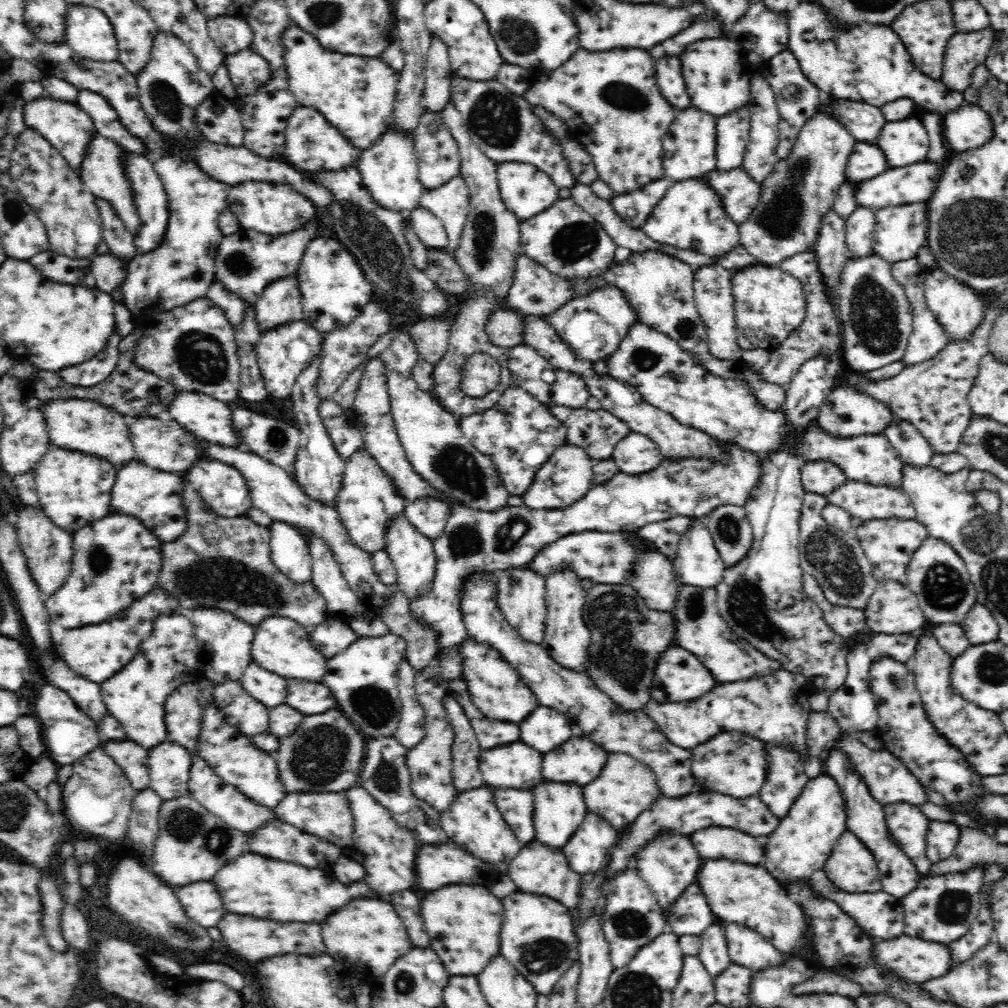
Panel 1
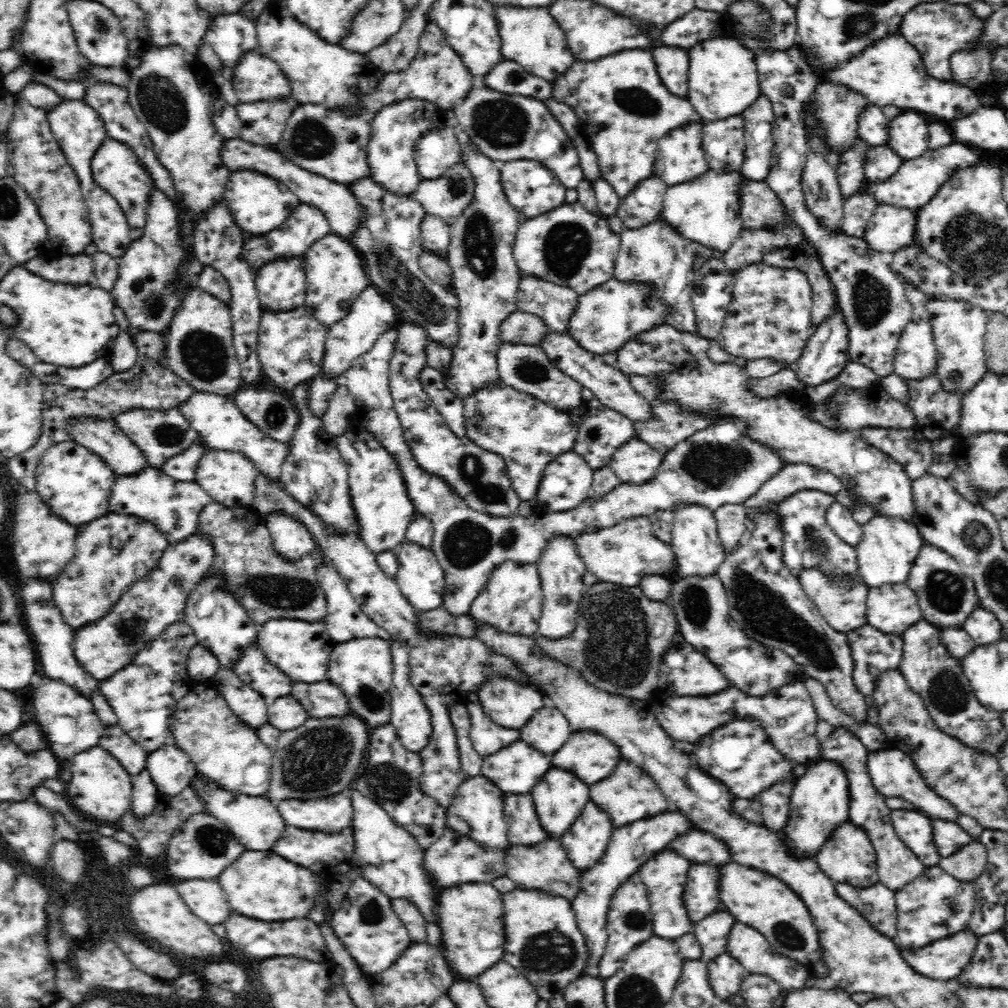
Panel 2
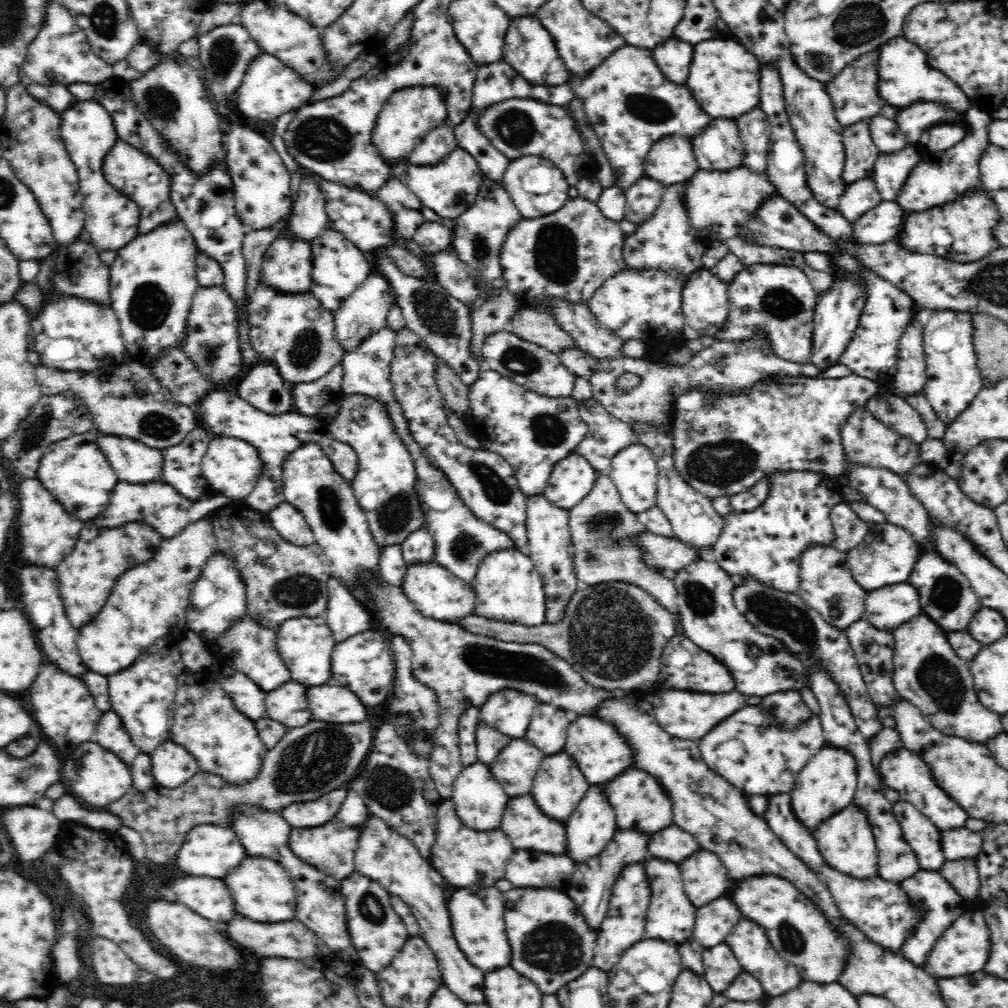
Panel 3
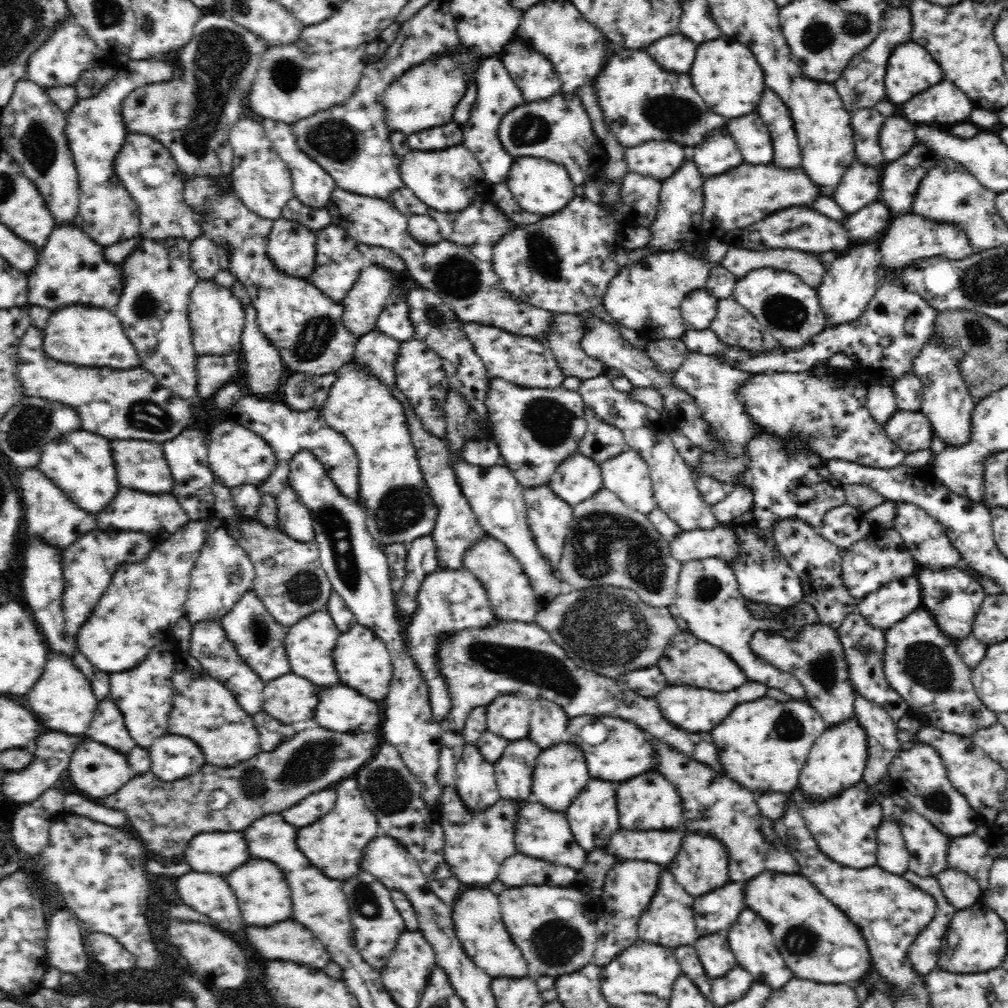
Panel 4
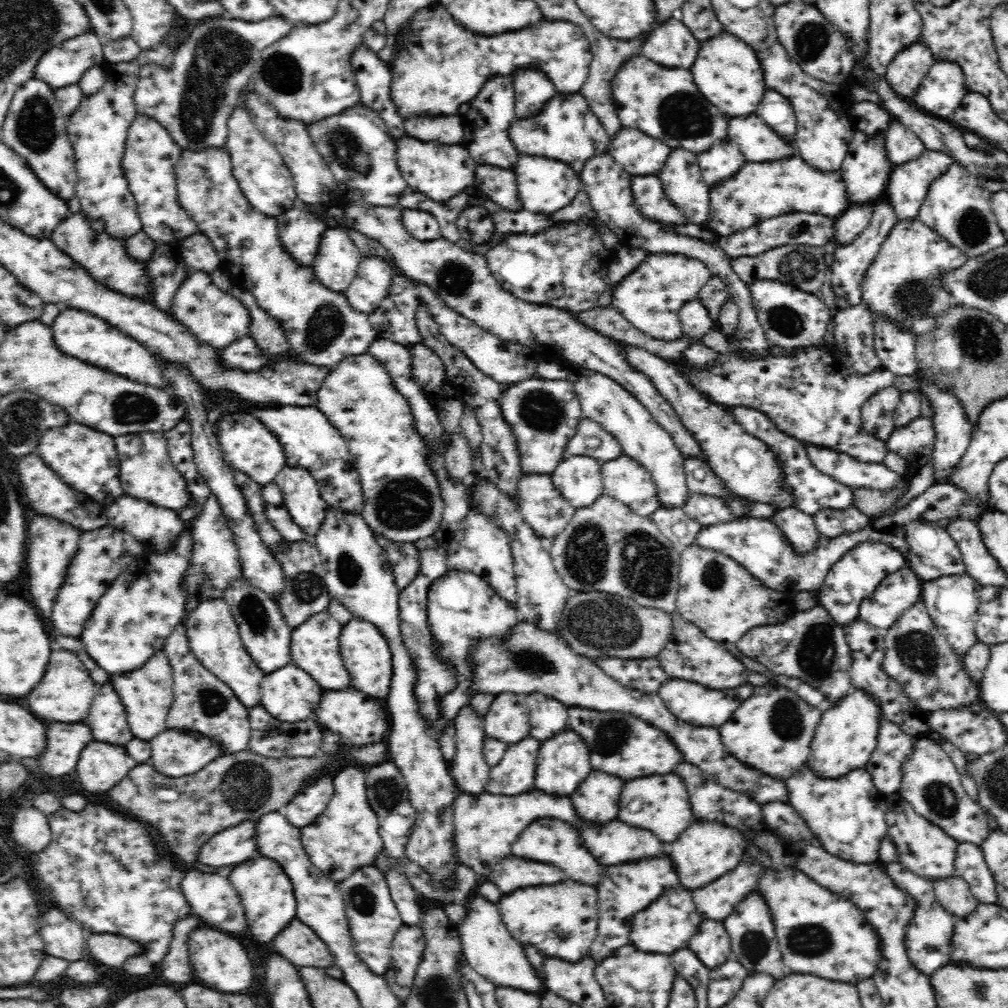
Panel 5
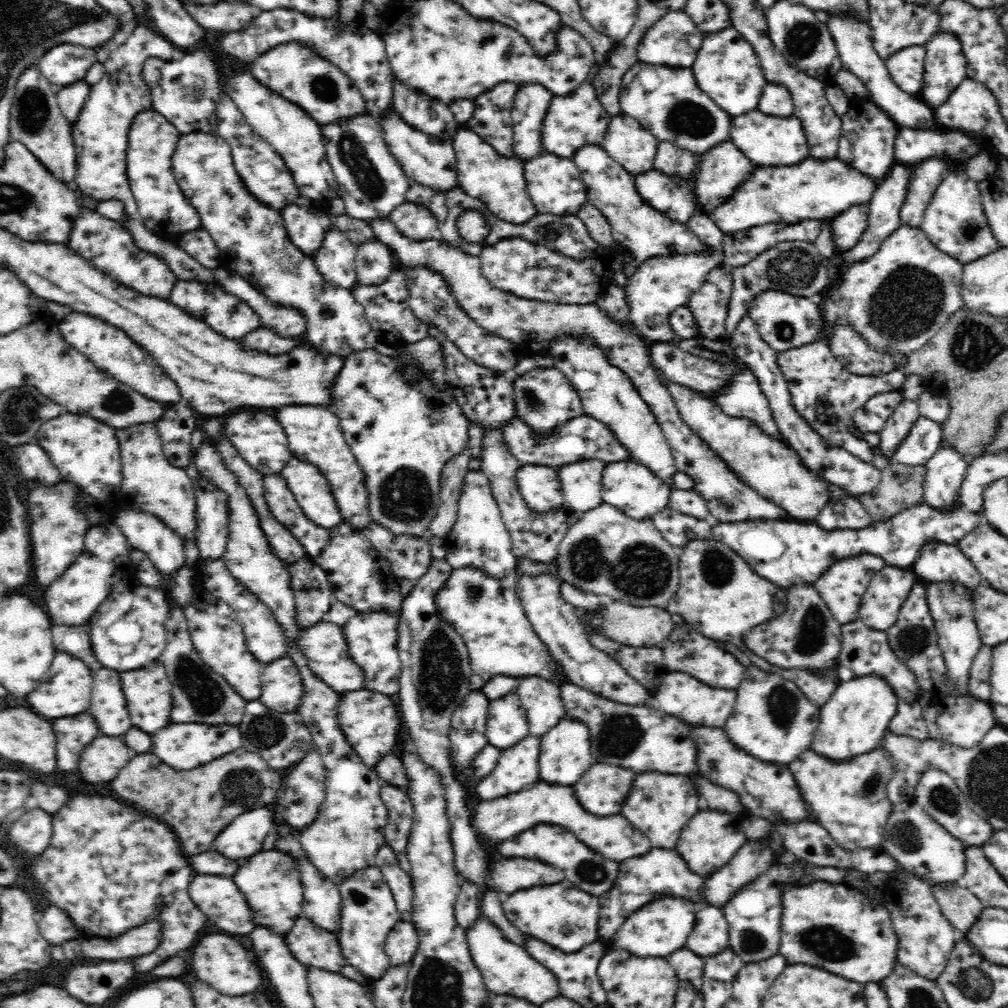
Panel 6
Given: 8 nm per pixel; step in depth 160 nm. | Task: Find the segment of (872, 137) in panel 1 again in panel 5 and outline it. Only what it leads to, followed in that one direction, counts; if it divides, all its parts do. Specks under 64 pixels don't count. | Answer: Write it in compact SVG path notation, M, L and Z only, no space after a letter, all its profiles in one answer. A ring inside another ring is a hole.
M892 117L883 134L886 155L895 165L910 162L925 150L918 136L912 130L908 130L904 124L900 124L898 118Z

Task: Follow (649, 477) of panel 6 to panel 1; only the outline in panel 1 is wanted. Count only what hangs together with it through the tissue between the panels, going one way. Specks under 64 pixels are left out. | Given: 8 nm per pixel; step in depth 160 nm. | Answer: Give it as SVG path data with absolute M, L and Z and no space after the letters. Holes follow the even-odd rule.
M634 431L618 441L611 458L620 472L632 475L650 472L666 460L651 438Z

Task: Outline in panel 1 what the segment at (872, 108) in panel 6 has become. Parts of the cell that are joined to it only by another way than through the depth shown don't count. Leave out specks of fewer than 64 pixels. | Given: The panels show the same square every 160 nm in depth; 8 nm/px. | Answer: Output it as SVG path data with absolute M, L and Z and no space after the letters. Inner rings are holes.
M858 206L845 220L850 259L860 260L875 254L873 248L875 220L875 210Z

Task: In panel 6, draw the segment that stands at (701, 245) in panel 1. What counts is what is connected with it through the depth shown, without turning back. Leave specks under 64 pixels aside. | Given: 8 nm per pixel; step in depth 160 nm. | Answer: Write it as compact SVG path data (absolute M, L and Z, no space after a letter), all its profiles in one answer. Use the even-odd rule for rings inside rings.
M808 158L796 166L758 166L750 172L750 178L744 180L746 182L742 182L730 198L720 200L720 204L708 213L724 234L770 222L800 222L806 218L830 221L850 206L870 202L878 185L872 177L856 172L840 158L825 161Z

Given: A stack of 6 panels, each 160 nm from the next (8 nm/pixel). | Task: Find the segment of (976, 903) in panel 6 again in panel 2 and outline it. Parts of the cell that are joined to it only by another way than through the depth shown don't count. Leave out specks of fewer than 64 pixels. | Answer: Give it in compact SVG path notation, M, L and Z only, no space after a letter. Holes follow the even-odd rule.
M978 839L968 842L954 854L941 857L939 867L958 880L973 882L987 866L988 850Z

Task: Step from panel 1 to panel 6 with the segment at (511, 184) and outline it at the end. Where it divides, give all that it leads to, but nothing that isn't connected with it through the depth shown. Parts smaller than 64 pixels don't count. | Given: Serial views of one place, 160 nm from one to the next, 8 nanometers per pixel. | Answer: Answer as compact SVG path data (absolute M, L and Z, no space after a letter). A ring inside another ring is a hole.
M542 151L534 158L522 159L526 190L540 214L574 215L587 201L586 185L582 181L576 163L569 158Z

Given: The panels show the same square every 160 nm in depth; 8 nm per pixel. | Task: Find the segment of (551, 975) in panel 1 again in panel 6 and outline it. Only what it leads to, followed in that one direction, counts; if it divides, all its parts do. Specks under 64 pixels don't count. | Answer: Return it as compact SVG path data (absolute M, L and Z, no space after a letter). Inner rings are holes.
M568 880L552 886L534 886L530 890L520 890L516 894L510 894L502 906L508 921L512 922L520 932L538 938L562 952L575 953L597 941L600 899L572 886ZM564 926L568 926L568 930L562 930Z

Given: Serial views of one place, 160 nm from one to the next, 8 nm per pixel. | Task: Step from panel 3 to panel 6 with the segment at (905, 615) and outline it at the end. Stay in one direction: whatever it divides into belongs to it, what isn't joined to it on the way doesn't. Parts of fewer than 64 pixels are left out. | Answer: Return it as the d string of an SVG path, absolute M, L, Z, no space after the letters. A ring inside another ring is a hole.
M886 565L874 574L867 586L858 620L874 630L888 630L894 626L902 603L918 581L914 572Z

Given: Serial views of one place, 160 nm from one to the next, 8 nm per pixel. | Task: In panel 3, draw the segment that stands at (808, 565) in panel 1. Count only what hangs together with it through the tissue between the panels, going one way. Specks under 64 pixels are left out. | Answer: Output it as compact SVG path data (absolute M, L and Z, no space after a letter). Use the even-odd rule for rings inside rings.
M780 471L768 477L771 489L762 506L752 512L725 516L722 534L705 559L717 562L730 575L737 574L742 578L753 576L776 590L794 593L797 592L800 582L801 554L816 545L834 547L833 524L829 516L835 504L845 501L840 489L841 478L818 471Z

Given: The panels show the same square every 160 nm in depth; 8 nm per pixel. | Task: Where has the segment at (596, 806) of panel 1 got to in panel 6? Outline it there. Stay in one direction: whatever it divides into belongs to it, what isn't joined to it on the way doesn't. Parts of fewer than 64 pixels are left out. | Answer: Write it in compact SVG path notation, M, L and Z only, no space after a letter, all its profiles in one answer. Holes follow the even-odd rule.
M644 772L634 778L634 786L626 798L622 816L628 818L638 830L642 830L654 848L674 848L682 828L699 811L698 798L699 794L696 794L687 775Z

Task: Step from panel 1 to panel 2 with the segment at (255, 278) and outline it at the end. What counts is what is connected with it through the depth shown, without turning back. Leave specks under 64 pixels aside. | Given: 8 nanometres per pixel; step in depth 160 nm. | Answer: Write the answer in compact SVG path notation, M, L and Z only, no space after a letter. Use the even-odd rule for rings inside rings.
M300 203L287 218L287 221L277 229L271 230L266 234L253 235L250 238L244 237L243 255L249 263L251 272L256 278L258 272L268 266L274 260L288 260L288 258L302 258L319 238L331 233L331 226L324 213L309 204Z

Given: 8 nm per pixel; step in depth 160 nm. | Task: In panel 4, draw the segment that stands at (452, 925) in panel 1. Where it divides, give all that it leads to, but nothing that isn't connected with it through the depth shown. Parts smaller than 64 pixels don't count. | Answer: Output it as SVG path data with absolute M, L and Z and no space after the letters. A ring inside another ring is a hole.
M488 888L462 890L452 905L456 936L462 943L465 953L478 968L487 972L491 977L522 978L528 976L526 960L522 958L520 949L512 942L510 933L506 932L503 918L500 918L498 896L492 890L488 890Z

